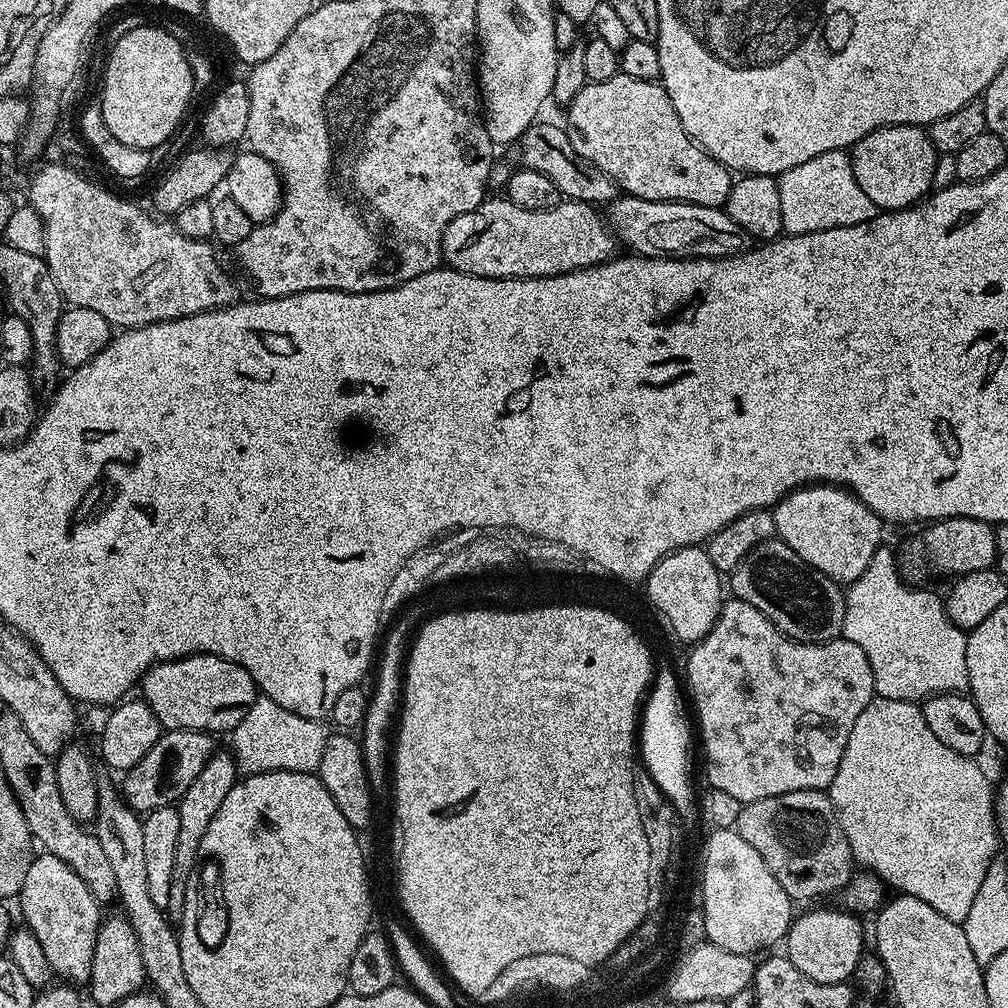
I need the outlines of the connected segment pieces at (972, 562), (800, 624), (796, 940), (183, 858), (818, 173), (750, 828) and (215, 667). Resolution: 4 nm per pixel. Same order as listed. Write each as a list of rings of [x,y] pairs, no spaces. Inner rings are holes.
[[[946,518],[921,527],[917,536],[912,536],[898,552],[898,568],[903,579],[908,582],[924,582],[931,576],[948,576],[955,578],[965,576],[978,570],[993,567],[996,562],[996,528],[978,518]]]
[[[779,538],[762,542],[750,550],[730,574],[730,580],[730,592],[735,599],[750,602],[750,606],[766,614],[776,629],[792,640],[802,644],[824,644],[843,633],[845,589],[826,578],[826,574],[814,570],[814,566],[802,562],[802,558]]]
[[[816,908],[813,912],[802,913],[801,916],[799,913],[788,927],[788,960],[814,982],[842,984],[851,981],[856,975],[860,957],[866,952],[861,917],[837,908]]]
[[[217,750],[213,752],[206,766],[202,766],[198,778],[190,782],[186,794],[178,801],[178,850],[174,850],[174,878],[170,878],[170,902],[166,909],[169,920],[179,921],[184,913],[184,903],[186,902],[186,890],[190,886],[188,875],[192,872],[196,860],[200,856],[200,843],[202,834],[206,834],[206,826],[210,826],[210,818],[218,814],[218,806],[222,806],[226,794],[236,785],[238,779],[238,769],[236,758],[231,751],[223,752]]]
[[[830,150],[826,154],[818,154],[818,158],[810,158],[810,162],[802,162],[802,166],[794,166],[794,170],[786,170],[778,178],[780,197],[782,198],[782,222],[784,232],[801,236],[818,230],[830,230],[838,226],[854,226],[858,222],[867,222],[878,215],[878,209],[870,197],[864,193],[862,186],[852,173],[851,159],[846,158],[841,150]]]
[[[811,788],[810,790],[794,790],[790,794],[778,794],[774,798],[762,798],[758,802],[750,802],[741,807],[738,822],[734,831],[758,854],[762,854],[762,862],[778,878],[778,886],[786,890],[786,894],[794,902],[800,900],[816,900],[819,896],[828,896],[831,892],[839,893],[854,875],[854,861],[852,851],[846,842],[846,834],[842,834],[842,826],[832,809],[832,801],[823,791]]]
[[[184,656],[181,660],[166,660],[162,664],[153,664],[142,681],[142,699],[154,712],[154,717],[164,730],[183,730],[183,732],[207,732],[230,734],[246,718],[246,710],[254,706],[258,689],[254,678],[242,666],[230,662],[221,656]]]

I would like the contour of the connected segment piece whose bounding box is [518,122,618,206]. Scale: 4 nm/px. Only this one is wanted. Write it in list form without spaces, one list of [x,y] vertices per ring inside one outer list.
[[[543,122],[528,127],[518,141],[519,163],[530,170],[546,174],[558,186],[561,197],[580,200],[583,204],[593,206],[611,204],[618,195],[616,184],[602,170],[598,170],[598,166],[580,157],[578,150],[574,150],[571,135],[563,127],[561,128],[556,124],[543,124]]]

